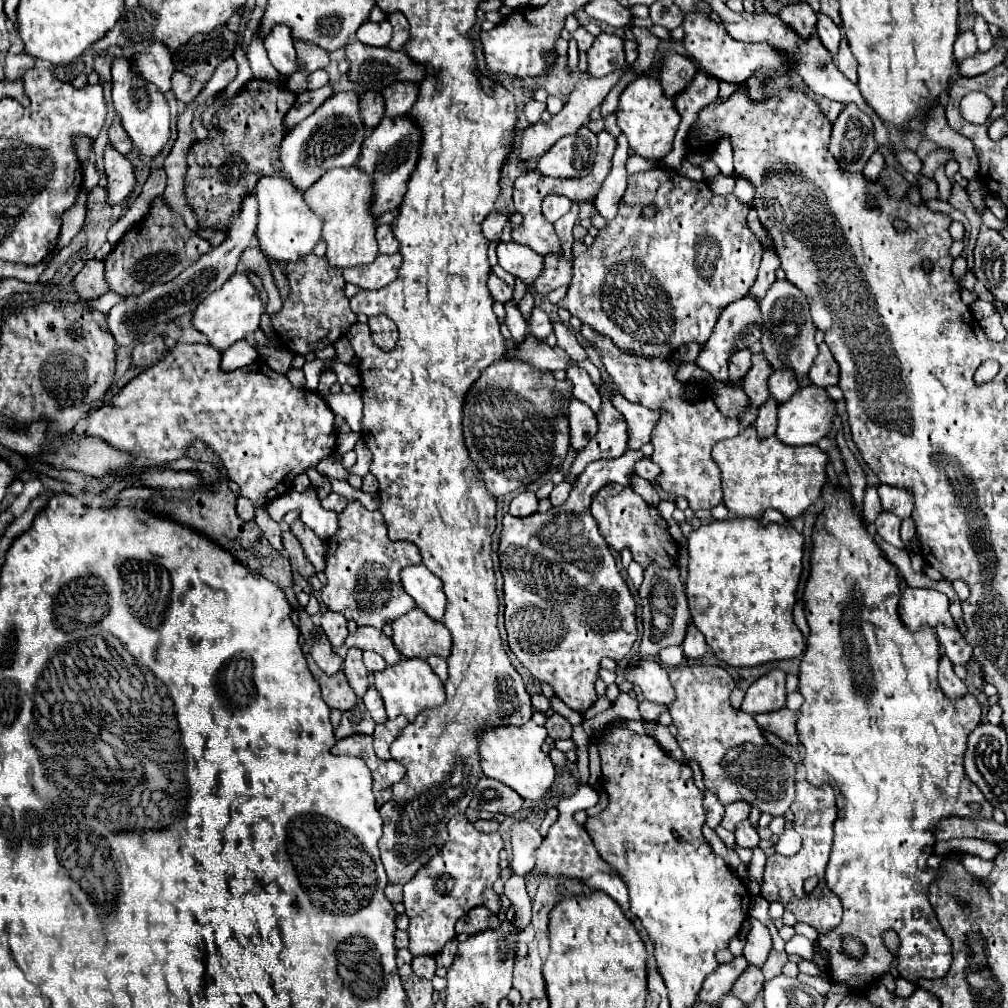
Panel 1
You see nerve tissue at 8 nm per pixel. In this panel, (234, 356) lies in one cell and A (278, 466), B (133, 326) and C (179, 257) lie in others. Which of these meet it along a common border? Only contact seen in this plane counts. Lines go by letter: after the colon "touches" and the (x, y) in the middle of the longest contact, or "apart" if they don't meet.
A: touches (236, 368)
B: apart
C: apart

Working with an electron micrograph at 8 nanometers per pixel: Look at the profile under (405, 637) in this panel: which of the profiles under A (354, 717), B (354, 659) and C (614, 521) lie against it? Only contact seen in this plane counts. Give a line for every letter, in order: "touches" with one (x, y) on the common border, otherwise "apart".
A: apart
B: apart
C: apart

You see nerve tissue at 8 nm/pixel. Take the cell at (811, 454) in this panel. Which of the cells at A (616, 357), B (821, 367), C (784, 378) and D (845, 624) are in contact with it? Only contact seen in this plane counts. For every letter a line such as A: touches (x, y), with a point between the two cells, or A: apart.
A: touches (717, 464)
B: apart
C: apart
D: touches (822, 489)

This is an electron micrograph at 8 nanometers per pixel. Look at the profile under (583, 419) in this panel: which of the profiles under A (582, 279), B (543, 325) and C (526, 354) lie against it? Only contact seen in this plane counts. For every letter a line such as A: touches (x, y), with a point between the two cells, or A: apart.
A: apart
B: apart
C: apart

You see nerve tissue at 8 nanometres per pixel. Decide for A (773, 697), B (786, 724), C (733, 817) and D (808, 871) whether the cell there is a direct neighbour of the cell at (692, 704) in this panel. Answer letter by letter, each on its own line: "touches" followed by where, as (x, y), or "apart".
A: touches (746, 712)
B: touches (756, 723)
C: touches (739, 800)
D: touches (794, 795)

